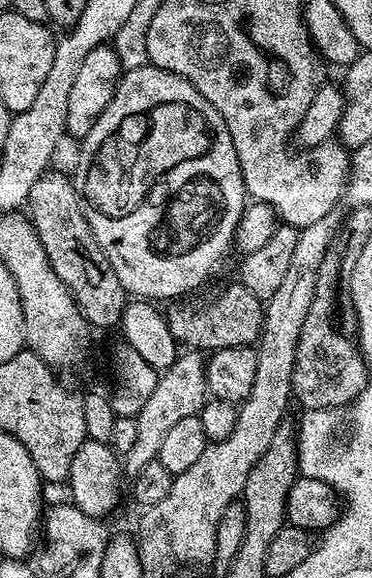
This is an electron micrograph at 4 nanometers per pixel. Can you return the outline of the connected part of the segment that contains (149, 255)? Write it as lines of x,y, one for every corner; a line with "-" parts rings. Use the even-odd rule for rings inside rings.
221,113
213,115
213,119
217,119
217,121
215,121
215,129
217,129
217,135
219,135
219,139
221,139
221,145
215,145
209,155
191,155
191,157
179,159
177,163
173,163
173,165
169,165
169,167
163,167
163,169
151,179
151,183
147,185
147,189
145,189
143,195
141,195
141,199
137,201
139,207
137,207
131,215
125,215
125,217
101,217
97,211
91,211
91,209
89,209
89,207
91,207
89,201
83,201
83,212
89,221
89,229
97,241
97,245
101,245
105,257
109,257
109,265
113,265
113,273
117,273
117,277
121,281
124,291
130,293
132,296
142,297
147,301
160,301
159,299
175,301
180,297
190,296
187,294
189,294
190,291
197,290
198,287
214,273
215,266
222,261
223,254
226,253
227,247
229,251
229,248
232,246
235,238
235,230
239,224
239,218
243,215
245,206
243,178
241,177
241,165
237,161
237,149
233,149
233,137
229,137
229,129
225,125

